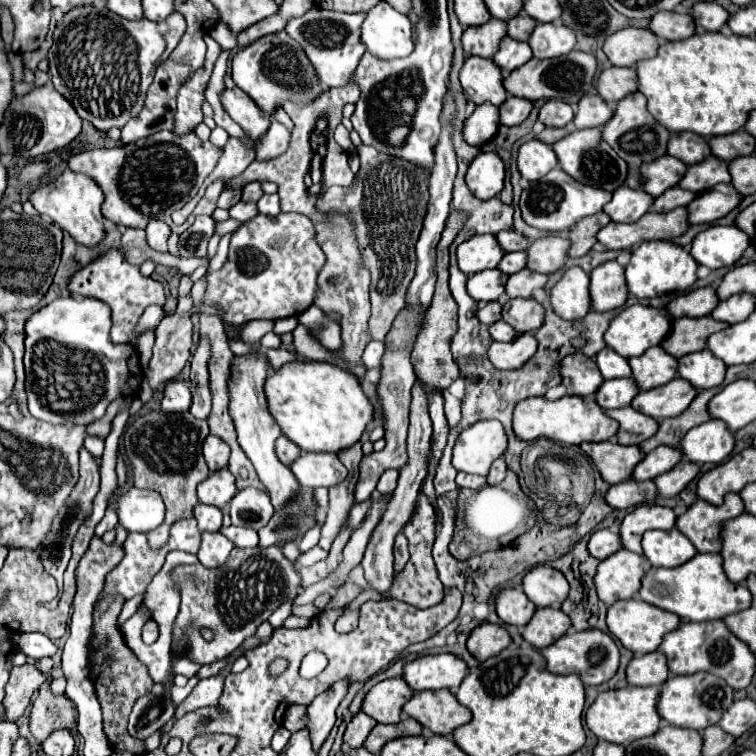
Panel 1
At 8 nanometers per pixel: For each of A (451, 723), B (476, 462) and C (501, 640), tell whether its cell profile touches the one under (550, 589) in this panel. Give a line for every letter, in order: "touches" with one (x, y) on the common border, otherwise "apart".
A: apart
B: apart
C: apart

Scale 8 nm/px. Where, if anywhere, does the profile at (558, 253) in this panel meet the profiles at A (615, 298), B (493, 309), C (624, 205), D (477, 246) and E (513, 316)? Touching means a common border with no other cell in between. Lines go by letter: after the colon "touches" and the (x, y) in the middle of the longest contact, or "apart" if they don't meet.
A: apart
B: apart
C: apart
D: apart
E: apart

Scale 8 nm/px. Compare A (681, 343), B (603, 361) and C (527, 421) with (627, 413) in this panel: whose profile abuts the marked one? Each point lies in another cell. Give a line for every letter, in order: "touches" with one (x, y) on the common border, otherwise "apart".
A: apart
B: apart
C: touches (616, 421)

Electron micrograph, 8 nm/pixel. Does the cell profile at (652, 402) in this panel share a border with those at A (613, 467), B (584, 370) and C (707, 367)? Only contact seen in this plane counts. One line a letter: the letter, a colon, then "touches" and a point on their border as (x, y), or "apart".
A: apart
B: apart
C: touches (688, 382)

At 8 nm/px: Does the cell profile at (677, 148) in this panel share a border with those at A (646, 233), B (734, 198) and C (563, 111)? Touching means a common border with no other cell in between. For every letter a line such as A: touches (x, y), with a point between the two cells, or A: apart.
A: apart
B: apart
C: apart

